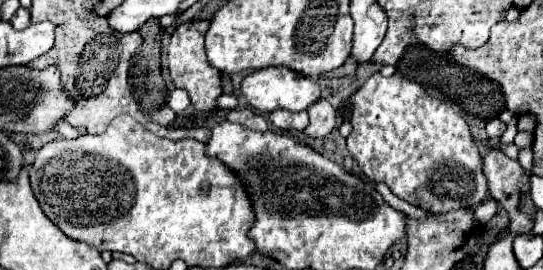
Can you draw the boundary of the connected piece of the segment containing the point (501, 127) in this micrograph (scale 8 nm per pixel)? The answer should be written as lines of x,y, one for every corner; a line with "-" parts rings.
494,118
494,120
490,120
488,124
486,124
486,134
488,134
488,138
492,140
492,138
498,138
498,136
502,136
502,132
506,130
506,124
500,120
500,118

